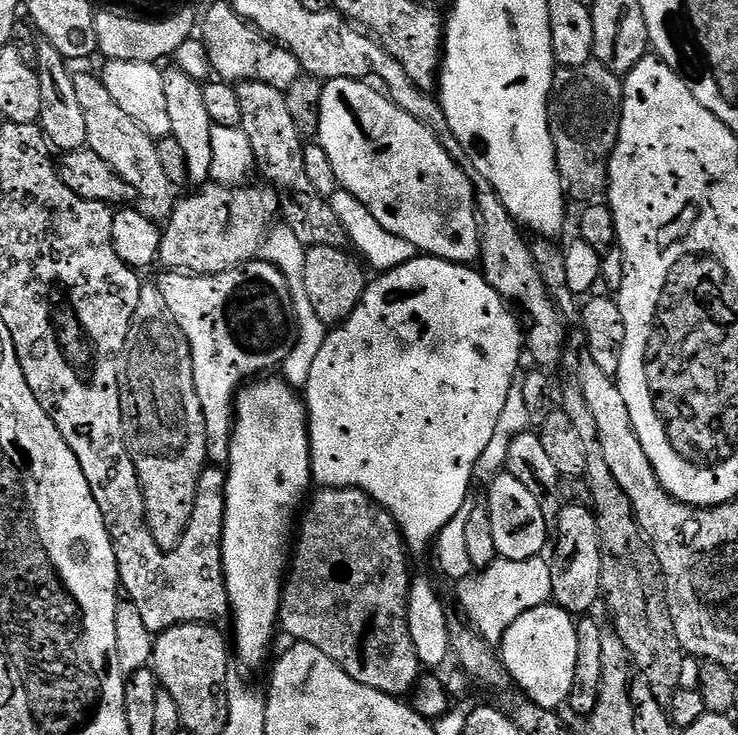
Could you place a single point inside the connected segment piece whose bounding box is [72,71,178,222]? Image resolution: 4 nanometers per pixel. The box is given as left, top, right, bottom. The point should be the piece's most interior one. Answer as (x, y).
(117, 138)

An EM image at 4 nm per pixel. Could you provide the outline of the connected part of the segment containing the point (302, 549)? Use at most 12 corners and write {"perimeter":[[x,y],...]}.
{"perimeter":[[357,488],[303,509],[279,627],[407,697],[410,553]]}

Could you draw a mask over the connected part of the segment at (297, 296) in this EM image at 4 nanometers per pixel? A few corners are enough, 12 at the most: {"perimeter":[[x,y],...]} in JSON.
{"perimeter":[[277,223],[262,258],[290,286],[296,345],[282,376],[297,390],[326,342],[304,281],[306,245]]}

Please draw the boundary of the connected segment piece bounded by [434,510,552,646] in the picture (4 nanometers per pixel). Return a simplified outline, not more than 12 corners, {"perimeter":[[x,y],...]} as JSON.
{"perimeter":[[464,510],[436,537],[467,623],[496,646],[552,600],[543,555],[497,558],[473,574]]}

